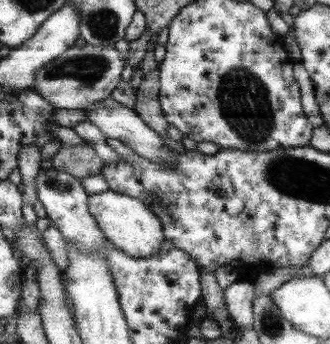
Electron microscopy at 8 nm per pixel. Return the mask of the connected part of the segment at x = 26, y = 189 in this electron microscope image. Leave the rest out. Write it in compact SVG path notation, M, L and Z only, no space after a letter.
M27 146L21 150L19 154L19 163L17 170L22 177L21 196L23 201L30 205L34 205L38 198L38 191L36 191L36 177L40 173L42 167L42 156L40 155L41 149L37 146Z

